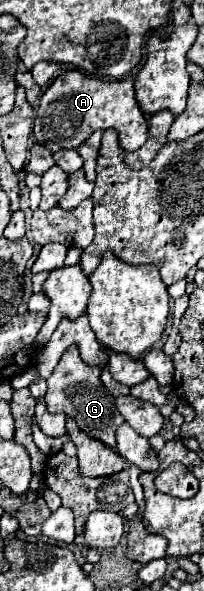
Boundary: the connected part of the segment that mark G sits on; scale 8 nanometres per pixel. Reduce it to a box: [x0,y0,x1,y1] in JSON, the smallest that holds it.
[46,347,124,447]

